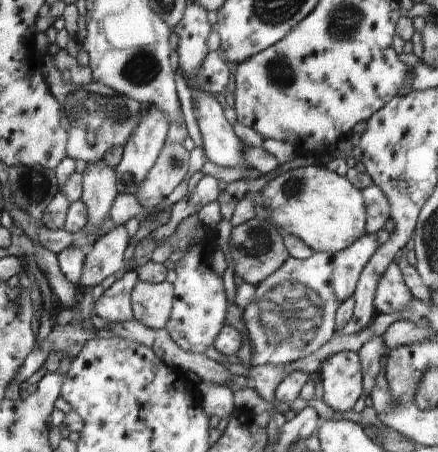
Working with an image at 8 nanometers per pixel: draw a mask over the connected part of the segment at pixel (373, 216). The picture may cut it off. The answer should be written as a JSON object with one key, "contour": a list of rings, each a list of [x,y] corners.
{"contour":[[[373,183],[361,193],[366,209],[365,231],[367,234],[375,234],[383,228],[385,221],[390,218],[387,196]]]}

